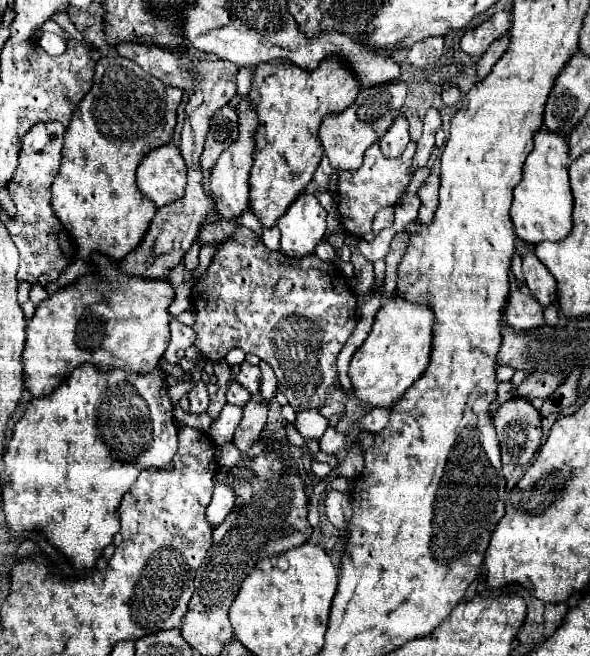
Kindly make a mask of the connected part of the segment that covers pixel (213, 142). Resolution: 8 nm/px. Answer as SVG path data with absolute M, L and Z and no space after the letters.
M224 106L212 116L212 126L206 136L206 144L200 160L204 172L210 172L214 168L218 156L232 144L234 136L238 136L236 110L230 106Z

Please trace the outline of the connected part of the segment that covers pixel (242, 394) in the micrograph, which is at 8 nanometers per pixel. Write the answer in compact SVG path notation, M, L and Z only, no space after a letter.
M230 382L226 398L234 406L244 406L250 400L250 392L246 392L246 388L242 388L238 382Z

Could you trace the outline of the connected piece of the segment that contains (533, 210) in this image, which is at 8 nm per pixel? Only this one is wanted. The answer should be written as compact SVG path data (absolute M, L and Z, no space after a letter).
M540 130L534 140L534 150L526 158L524 176L516 192L516 222L514 230L518 238L528 244L538 244L542 240L562 240L572 228L572 190L568 182L568 144L564 136Z

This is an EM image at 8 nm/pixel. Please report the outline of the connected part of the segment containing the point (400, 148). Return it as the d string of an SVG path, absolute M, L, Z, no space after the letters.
M398 116L398 120L394 120L394 124L390 126L390 132L386 132L386 136L380 140L380 150L386 158L402 156L410 142L408 126L410 126L408 120L404 116Z

